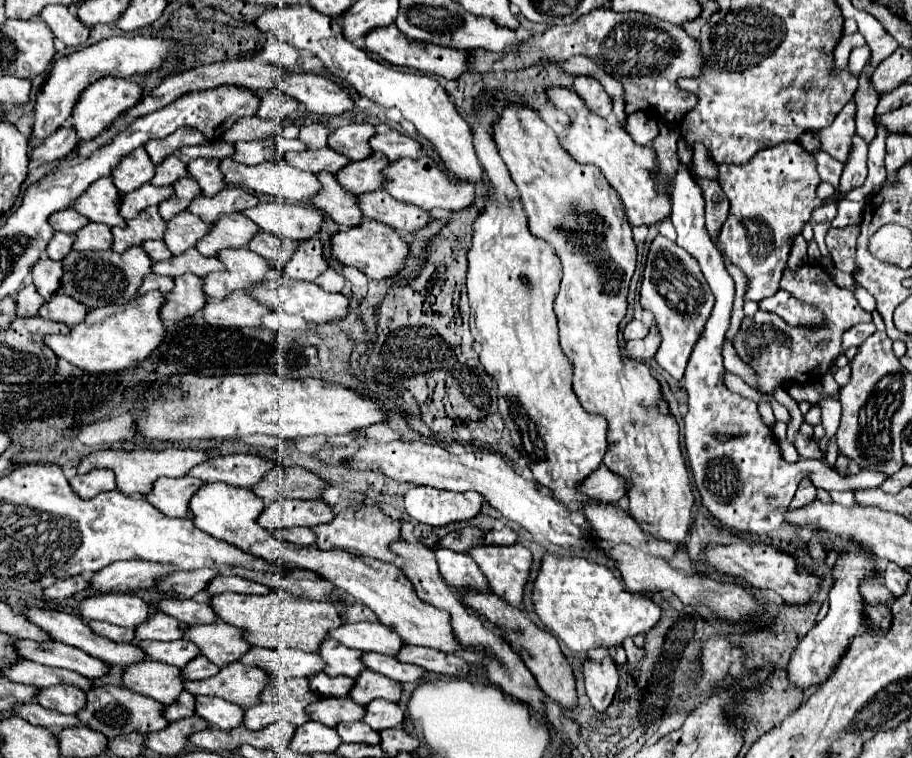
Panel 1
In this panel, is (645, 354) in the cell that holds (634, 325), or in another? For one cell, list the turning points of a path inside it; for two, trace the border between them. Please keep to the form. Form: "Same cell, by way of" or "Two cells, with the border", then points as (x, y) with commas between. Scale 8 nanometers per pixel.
Two cells, with the border (627, 341), (645, 338), (645, 336), (649, 333), (649, 327)

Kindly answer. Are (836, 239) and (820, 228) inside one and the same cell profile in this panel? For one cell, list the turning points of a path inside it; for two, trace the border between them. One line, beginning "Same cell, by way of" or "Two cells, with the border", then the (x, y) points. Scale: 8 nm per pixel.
Two cells, with the border (830, 256), (830, 252), (829, 250), (827, 250), (827, 244), (825, 243), (825, 238), (827, 236), (829, 228), (832, 227)

